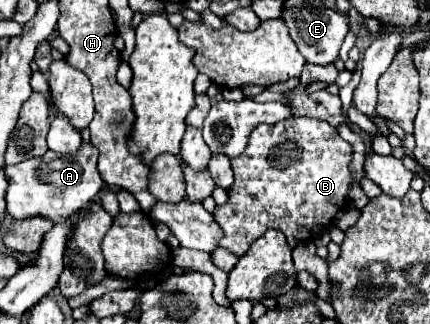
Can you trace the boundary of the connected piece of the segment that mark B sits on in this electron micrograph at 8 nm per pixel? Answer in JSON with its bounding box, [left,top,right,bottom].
[213,117,351,257]

